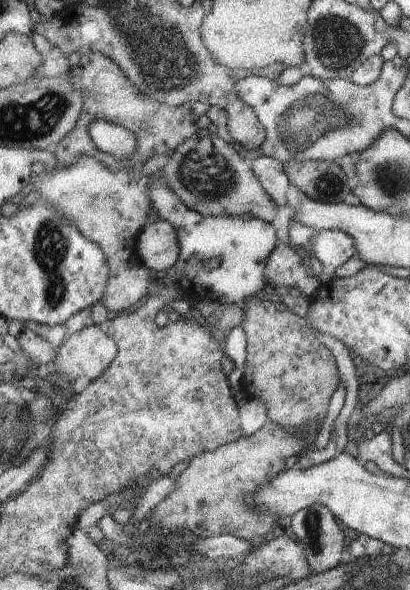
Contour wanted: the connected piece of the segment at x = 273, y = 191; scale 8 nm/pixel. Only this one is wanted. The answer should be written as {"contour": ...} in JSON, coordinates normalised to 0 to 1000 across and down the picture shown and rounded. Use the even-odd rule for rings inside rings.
{"contour":[[[637,264],[612,266],[610,280],[634,303],[649,327],[673,341],[678,354],[698,354],[702,347],[702,295],[695,290],[695,278],[666,266]]]}

